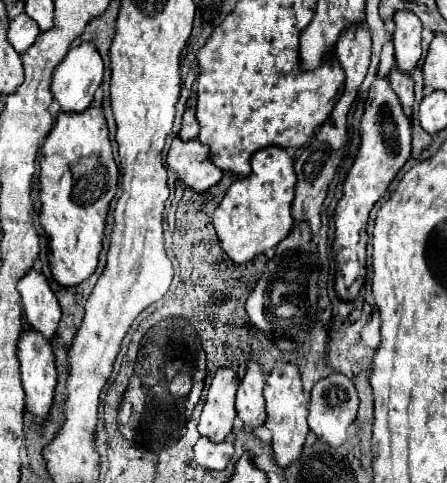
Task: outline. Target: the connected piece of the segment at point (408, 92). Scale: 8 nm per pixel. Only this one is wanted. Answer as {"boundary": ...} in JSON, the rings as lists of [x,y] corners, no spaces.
{"boundary":[[[393,69],[391,75],[389,75],[389,81],[391,81],[391,87],[397,93],[401,105],[403,105],[403,111],[405,111],[407,119],[411,119],[411,109],[413,109],[413,99],[415,99],[411,75],[403,77],[403,73],[397,73],[397,69]]]}

